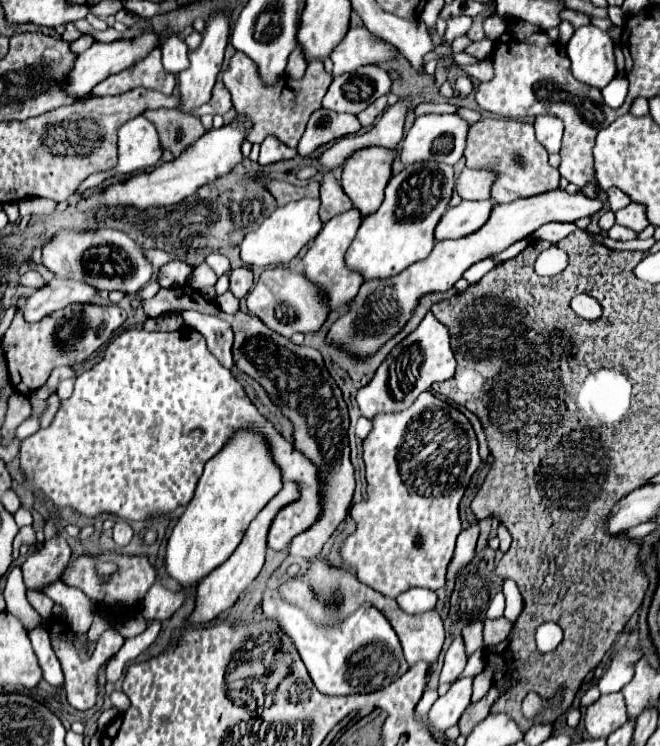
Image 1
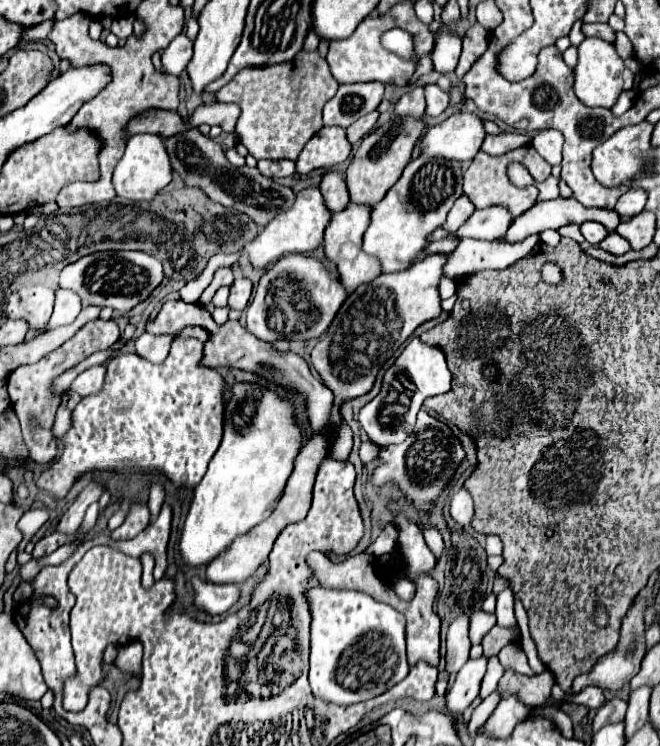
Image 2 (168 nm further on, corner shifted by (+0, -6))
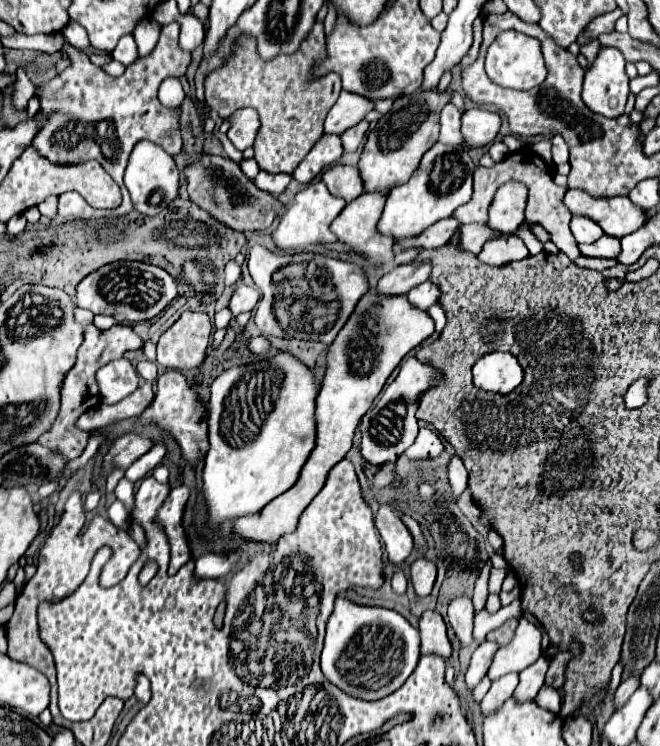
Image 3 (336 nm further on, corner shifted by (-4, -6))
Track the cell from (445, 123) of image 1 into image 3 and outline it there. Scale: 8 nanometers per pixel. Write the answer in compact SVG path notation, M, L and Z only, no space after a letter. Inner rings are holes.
M471 108L465 110L461 116L461 134L463 134L463 148L473 150L487 146L495 140L501 126L501 118L497 112L489 112L485 108Z

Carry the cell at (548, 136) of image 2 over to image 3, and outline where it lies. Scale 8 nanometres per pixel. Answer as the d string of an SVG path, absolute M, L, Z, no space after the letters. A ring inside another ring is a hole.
M559 134L553 136L553 162L555 164L563 164L569 160L569 150L567 150L567 144Z

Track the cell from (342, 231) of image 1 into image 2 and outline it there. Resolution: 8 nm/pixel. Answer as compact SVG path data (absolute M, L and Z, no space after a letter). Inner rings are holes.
M351 202L345 210L331 216L331 222L325 230L325 254L337 266L339 280L347 288L347 292L353 292L359 284L367 284L381 274L381 264L377 262L377 258L369 258L369 254L365 254L361 250L363 234L371 222L371 210L373 208L367 204L353 204Z

